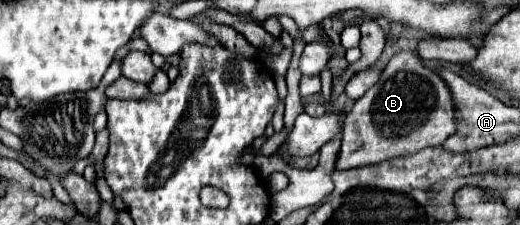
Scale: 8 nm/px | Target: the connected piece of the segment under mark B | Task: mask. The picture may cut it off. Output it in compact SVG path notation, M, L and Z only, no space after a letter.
M399 51L389 59L381 79L345 115L343 143L335 167L351 169L409 155L417 149L441 145L455 131L455 101L449 85L423 63L417 51Z

